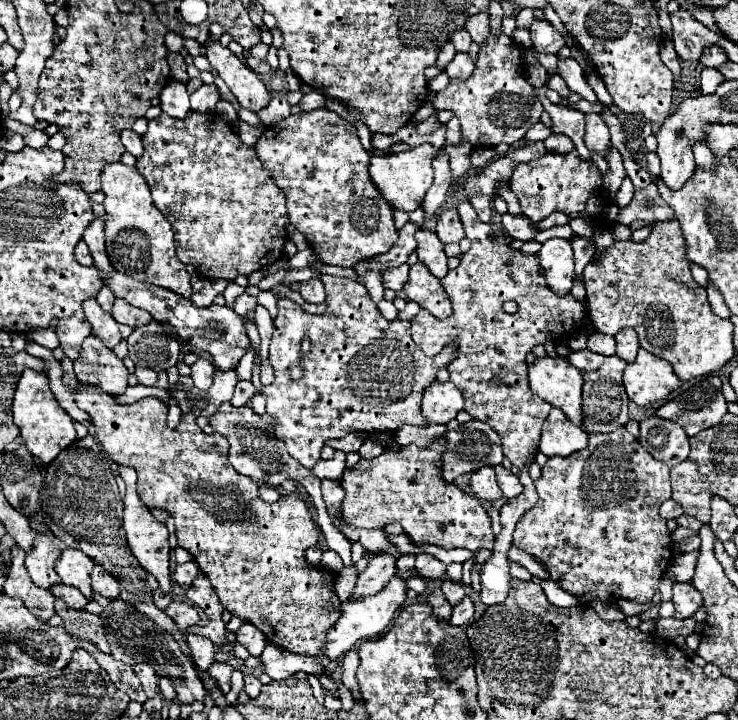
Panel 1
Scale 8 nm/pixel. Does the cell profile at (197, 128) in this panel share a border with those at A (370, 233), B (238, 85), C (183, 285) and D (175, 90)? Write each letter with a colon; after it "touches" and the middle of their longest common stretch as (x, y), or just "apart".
A: touches (273, 182)
B: apart
C: touches (162, 213)
D: touches (176, 118)

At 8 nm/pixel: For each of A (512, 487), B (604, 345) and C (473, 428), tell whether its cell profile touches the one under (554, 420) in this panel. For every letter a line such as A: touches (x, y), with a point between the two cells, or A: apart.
A: apart
B: apart
C: apart

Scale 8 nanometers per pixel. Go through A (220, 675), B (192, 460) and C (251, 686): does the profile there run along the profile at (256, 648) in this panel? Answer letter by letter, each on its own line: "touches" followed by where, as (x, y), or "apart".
A: apart
B: touches (257, 628)
C: apart

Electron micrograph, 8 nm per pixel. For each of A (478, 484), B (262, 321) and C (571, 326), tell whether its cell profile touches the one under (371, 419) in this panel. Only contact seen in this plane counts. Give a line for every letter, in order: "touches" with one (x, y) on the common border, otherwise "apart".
A: apart
B: touches (271, 339)
C: touches (416, 344)

